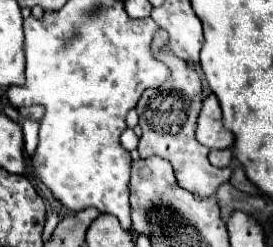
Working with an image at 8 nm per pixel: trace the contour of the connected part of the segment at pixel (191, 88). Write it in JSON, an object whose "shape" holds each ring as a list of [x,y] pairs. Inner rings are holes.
{"shape":[[[156,52],[156,56],[172,70],[172,76],[166,84],[162,84],[156,90],[146,90],[142,98],[138,100],[138,114],[140,114],[140,126],[142,136],[138,142],[140,156],[162,156],[170,160],[176,172],[176,180],[182,188],[200,194],[210,196],[218,190],[222,182],[226,182],[232,174],[232,168],[216,168],[208,160],[208,148],[202,146],[194,132],[196,132],[196,118],[202,108],[202,86],[200,78],[184,60],[174,56],[172,52]]]}

